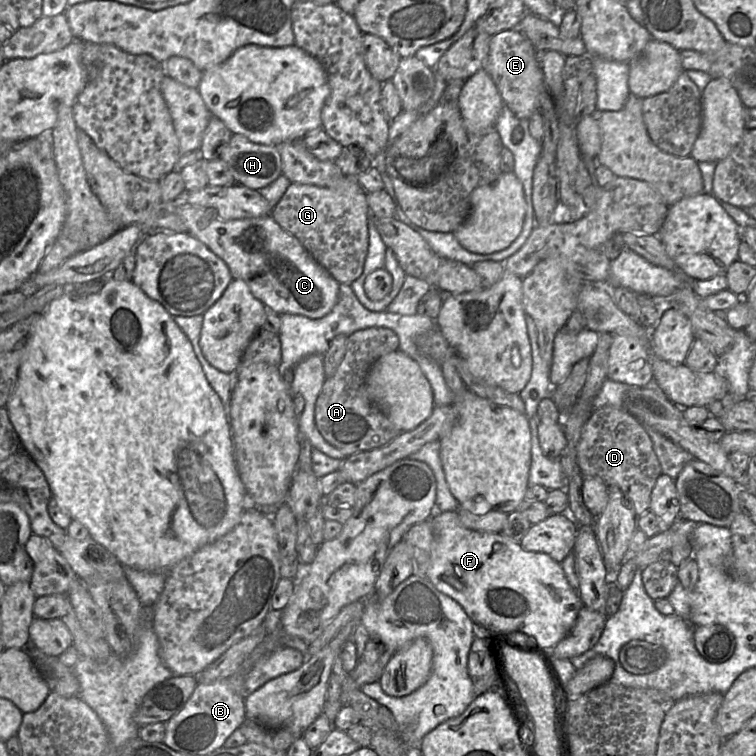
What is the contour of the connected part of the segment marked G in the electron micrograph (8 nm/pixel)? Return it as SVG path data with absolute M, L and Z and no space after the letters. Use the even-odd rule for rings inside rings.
M345 177L339 185L333 187L318 187L309 184L291 183L280 201L275 205L271 211L273 219L288 233L296 237L308 253L315 259L315 261L322 266L339 284L350 285L354 280L359 278L363 272L364 262L368 251L368 229L367 229L367 214L368 206L366 201L366 192L357 182L356 177Z

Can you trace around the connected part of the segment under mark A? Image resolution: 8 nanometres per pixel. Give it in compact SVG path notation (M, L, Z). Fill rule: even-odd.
M372 327L355 331L347 337L345 354L336 372L323 383L315 403L315 424L323 438L346 456L380 448L400 434L384 412L371 401L366 391L366 378L373 364L379 358L398 350L398 346L397 335L388 328Z

